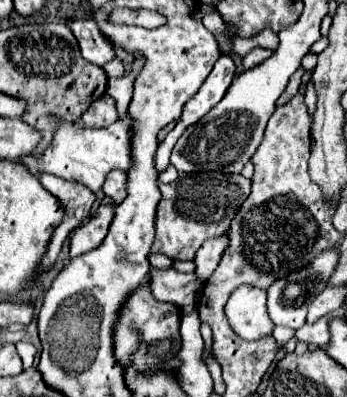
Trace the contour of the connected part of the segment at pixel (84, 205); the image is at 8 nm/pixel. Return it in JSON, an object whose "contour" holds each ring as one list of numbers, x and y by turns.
{"contour":[[40,175,40,183,44,189,48,189,52,195,56,195,66,211,64,215,64,221,56,227,54,235,52,235,52,245,48,247,48,253,42,261,42,269,50,269,66,241,66,237,86,221,86,217,90,217,90,209,96,201,96,195,92,191,88,191,86,187,80,187,78,183,72,183,72,181,66,181,66,179,60,179,56,175]]}

